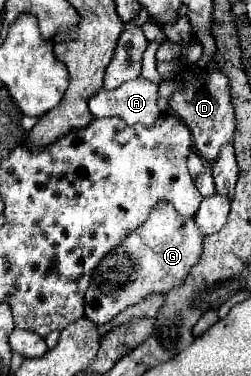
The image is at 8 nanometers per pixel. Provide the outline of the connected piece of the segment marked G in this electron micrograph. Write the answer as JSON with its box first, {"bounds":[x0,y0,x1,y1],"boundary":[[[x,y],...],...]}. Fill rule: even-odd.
{"bounds":[86,201,204,325],"boundary":[[[166,201],[162,205],[156,205],[150,211],[150,217],[146,219],[146,223],[142,223],[134,233],[128,233],[128,237],[124,237],[122,245],[118,245],[118,249],[112,249],[98,263],[98,269],[94,269],[94,273],[90,277],[90,287],[86,291],[86,317],[98,325],[104,325],[104,323],[112,321],[120,311],[150,297],[152,293],[166,293],[166,291],[182,285],[182,281],[186,279],[186,275],[190,273],[190,269],[198,263],[198,259],[202,255],[202,239],[204,239],[202,231],[194,225],[194,217],[182,217]]]}

